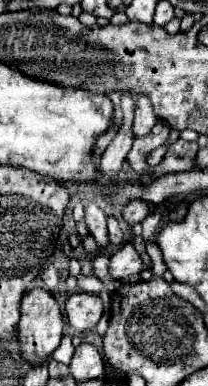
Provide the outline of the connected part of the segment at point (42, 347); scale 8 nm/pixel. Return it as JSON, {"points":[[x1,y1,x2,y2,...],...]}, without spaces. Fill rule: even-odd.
{"points":[[36,288,36,292,28,292,22,298,20,304,20,322,16,326,18,332,18,344,20,344,20,354,26,362,32,366,42,366,48,356,60,346,62,334,64,334,64,320,58,302,54,296,42,288]]}

